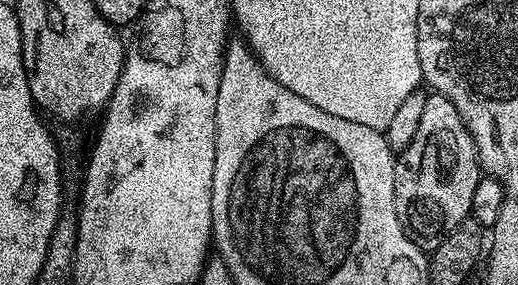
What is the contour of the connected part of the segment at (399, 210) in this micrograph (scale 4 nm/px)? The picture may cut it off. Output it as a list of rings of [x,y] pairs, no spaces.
[[[437,95],[427,96],[424,103],[424,116],[420,118],[420,127],[416,127],[416,135],[412,143],[400,154],[397,154],[394,166],[394,202],[396,215],[412,243],[423,251],[432,251],[460,227],[466,217],[471,216],[472,194],[476,191],[476,183],[483,176],[482,166],[478,163],[478,152],[472,135],[464,127],[456,107],[448,99]]]

